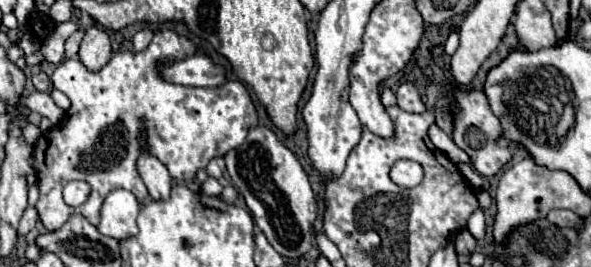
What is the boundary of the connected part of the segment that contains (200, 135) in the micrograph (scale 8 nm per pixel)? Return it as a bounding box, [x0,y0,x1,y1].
[33,31,257,231]

